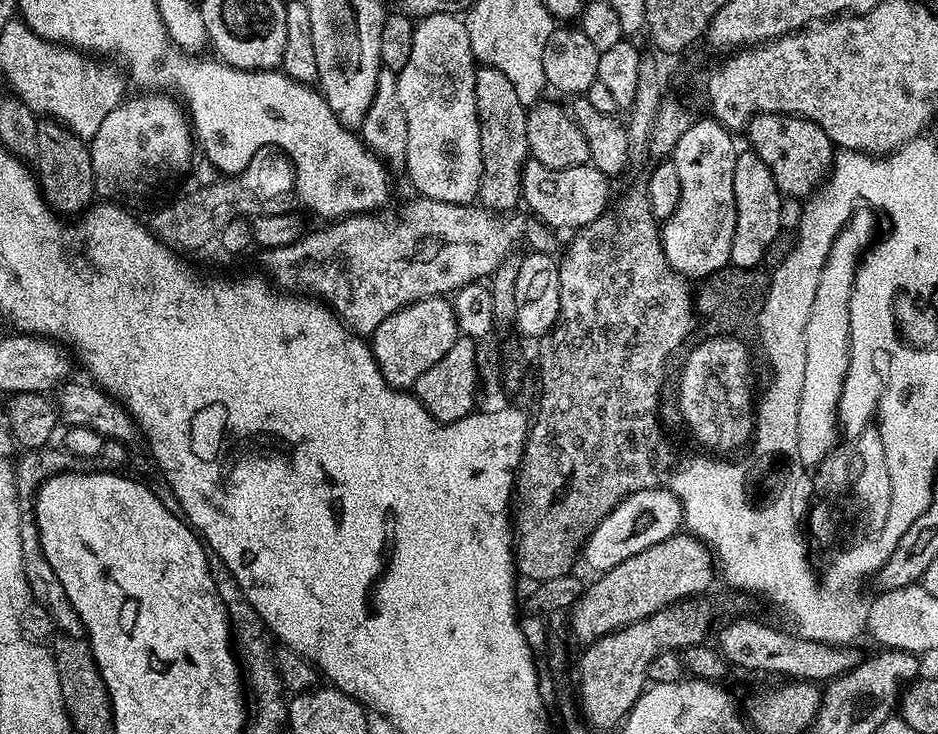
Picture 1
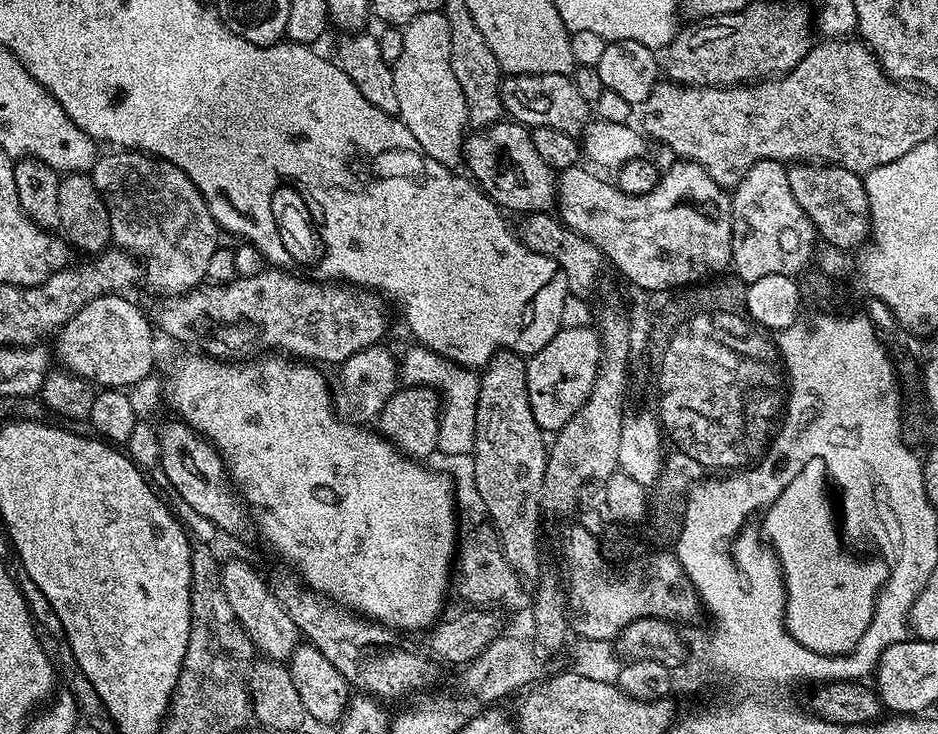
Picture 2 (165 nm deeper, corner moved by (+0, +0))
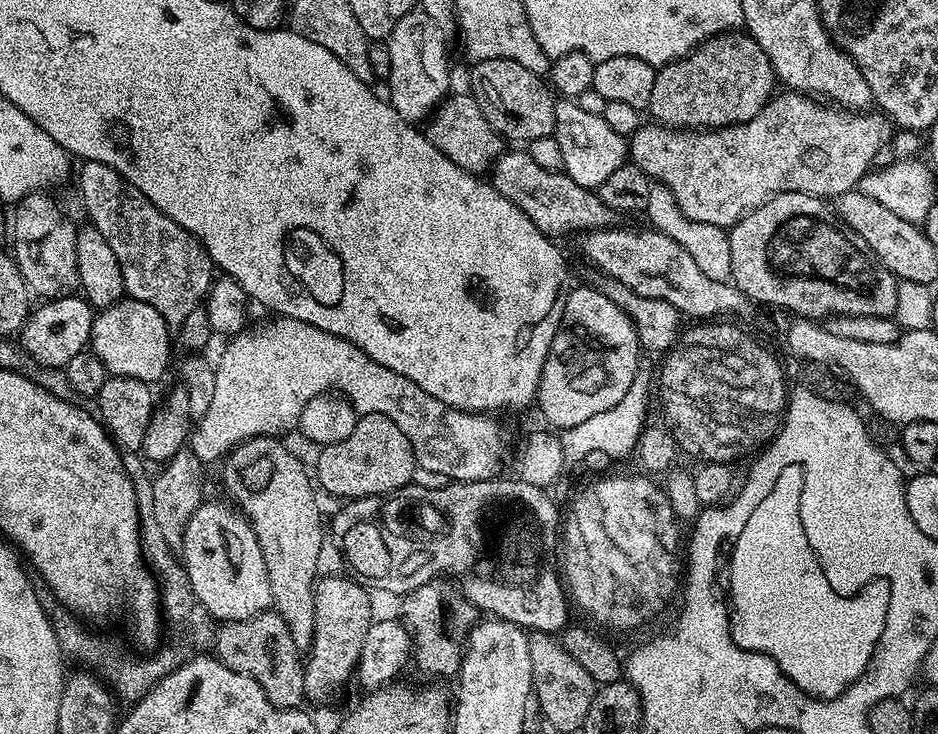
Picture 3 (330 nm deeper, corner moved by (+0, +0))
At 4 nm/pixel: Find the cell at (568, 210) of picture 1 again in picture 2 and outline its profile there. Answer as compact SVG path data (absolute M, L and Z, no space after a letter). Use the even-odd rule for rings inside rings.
M504 118L499 124L473 131L464 141L463 159L466 164L468 160L471 179L500 209L531 214L551 213L557 207L557 173L534 150L532 133L525 125Z

